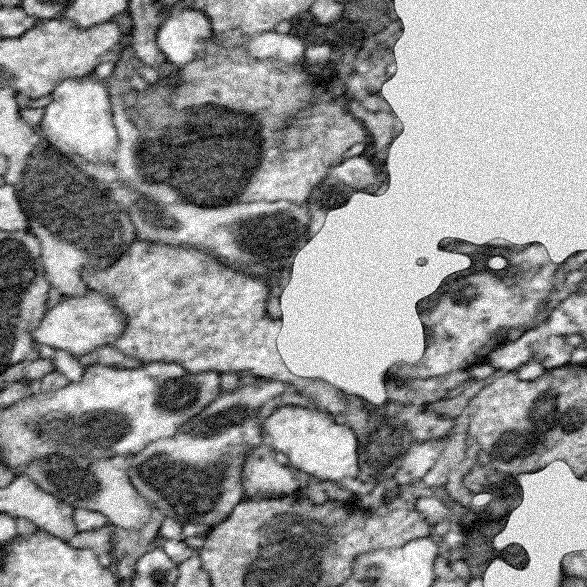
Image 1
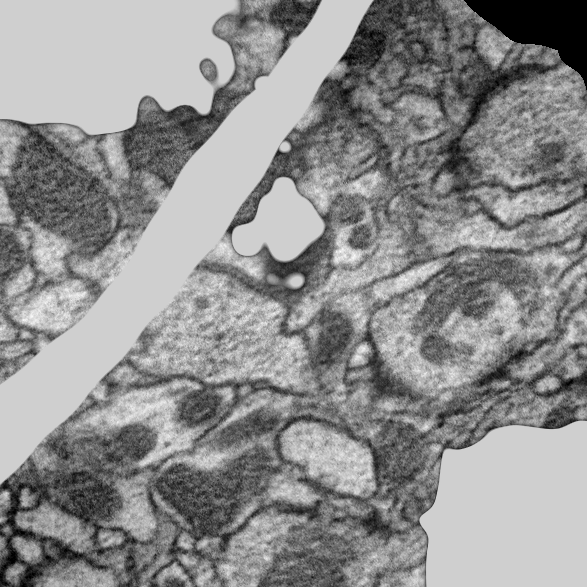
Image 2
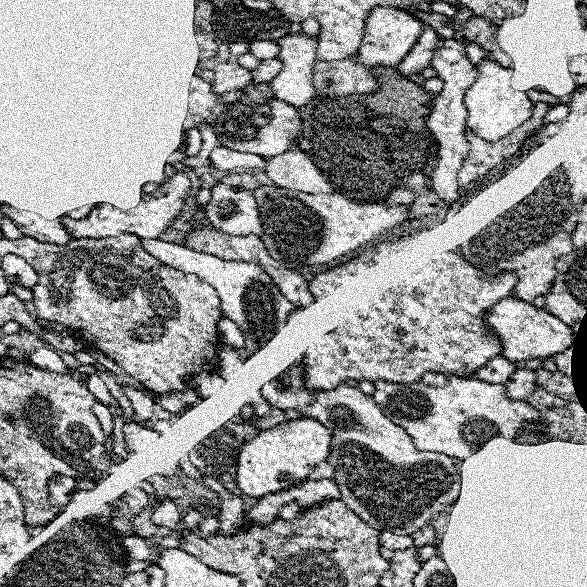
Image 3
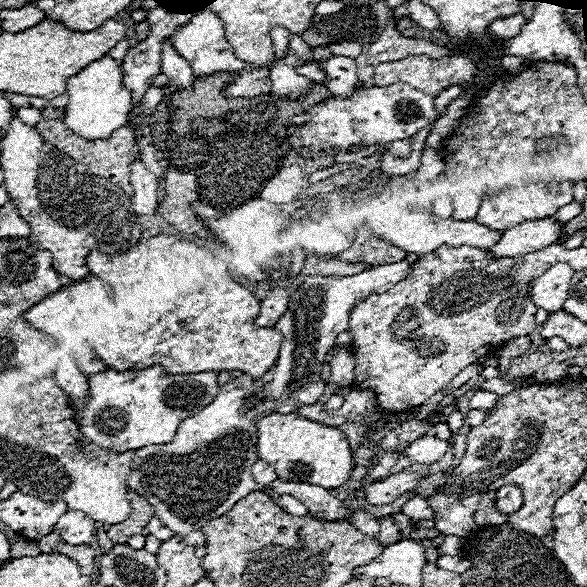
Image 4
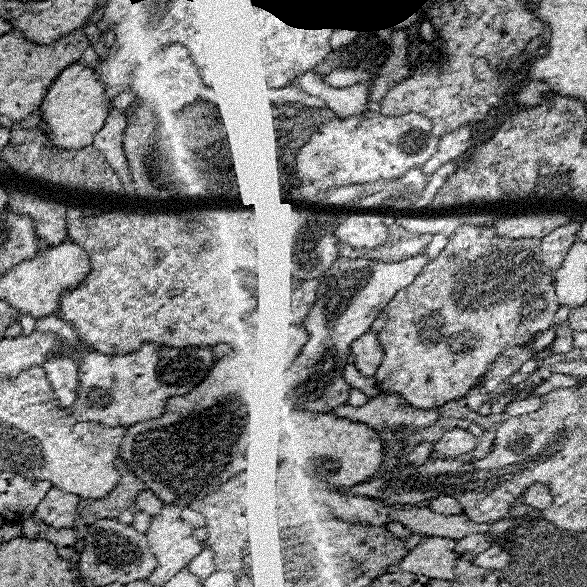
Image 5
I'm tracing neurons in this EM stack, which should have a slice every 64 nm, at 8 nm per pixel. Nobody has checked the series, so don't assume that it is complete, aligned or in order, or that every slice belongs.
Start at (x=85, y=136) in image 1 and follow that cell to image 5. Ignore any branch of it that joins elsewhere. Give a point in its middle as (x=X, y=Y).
(x=74, y=109)

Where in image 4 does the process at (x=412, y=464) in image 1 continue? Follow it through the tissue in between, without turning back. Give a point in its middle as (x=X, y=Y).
(x=426, y=450)

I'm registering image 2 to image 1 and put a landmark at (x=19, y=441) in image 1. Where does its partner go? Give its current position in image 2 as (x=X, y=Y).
(x=46, y=462)

